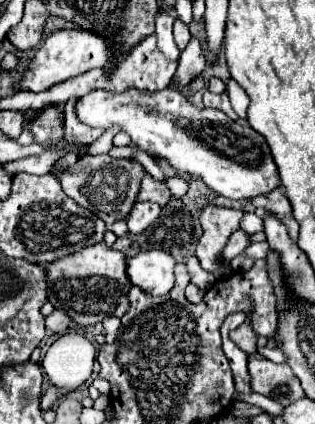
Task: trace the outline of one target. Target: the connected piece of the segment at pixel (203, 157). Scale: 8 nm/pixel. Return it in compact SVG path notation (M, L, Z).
M129 88L125 92L91 90L75 104L77 118L93 128L119 128L131 138L131 144L145 150L155 160L167 162L177 172L201 178L213 192L231 198L251 198L267 194L279 186L279 174L271 160L265 138L249 124L231 120L215 108L197 108L197 104L177 90L165 88L143 92Z

